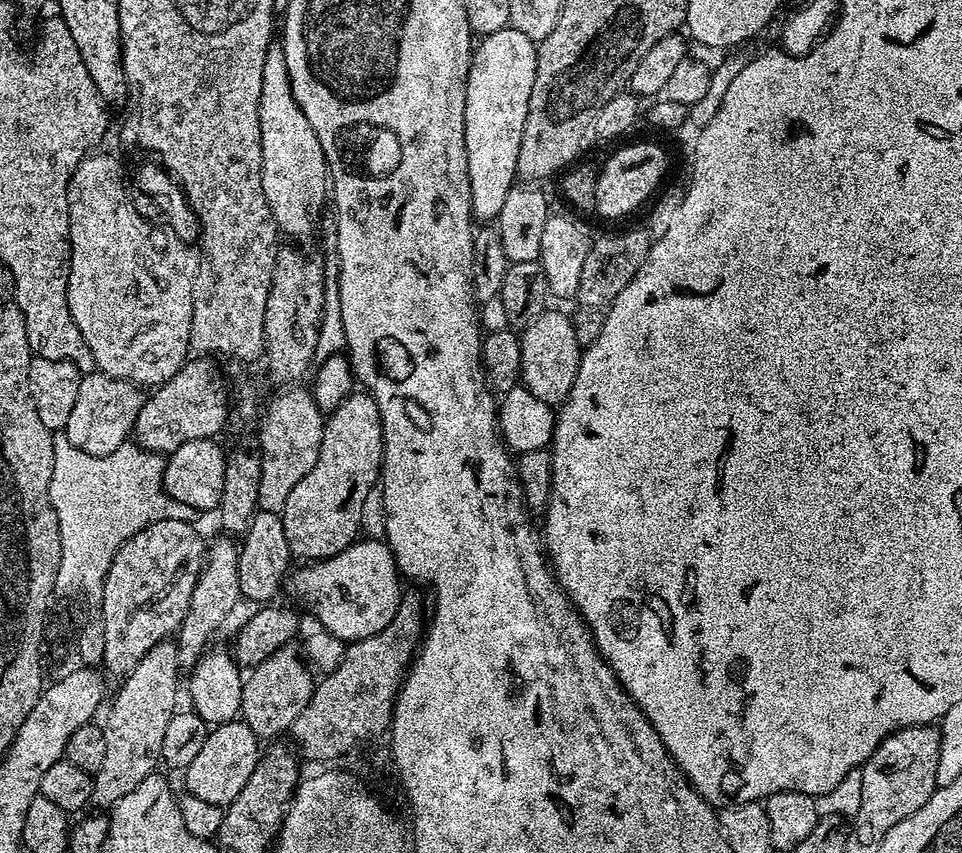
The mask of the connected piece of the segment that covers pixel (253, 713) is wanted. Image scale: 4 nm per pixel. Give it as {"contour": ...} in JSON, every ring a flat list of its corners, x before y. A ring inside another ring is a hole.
{"contour":[[288,643,270,654,268,658,257,664,243,677,244,689,240,703,240,716,254,730,261,741,268,742,289,731,293,722,306,710,306,702,310,702,314,679,313,669,306,663,301,649,295,643]]}

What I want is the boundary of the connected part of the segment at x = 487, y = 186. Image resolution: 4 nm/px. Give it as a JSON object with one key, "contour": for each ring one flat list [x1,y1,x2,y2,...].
{"contour":[[511,26,491,32,489,36,483,37,475,45,472,53,472,61,470,62,470,70,468,71,468,85,466,86,466,154,468,155,468,169,470,170,470,190,472,191,472,215,477,221,492,222,499,217,502,210,502,202,506,202,506,194,510,194,510,190,517,183,518,177,516,167,518,166,518,146,522,146,522,130,526,126,526,110,530,102,530,90,534,86,534,74,536,73,536,49,537,45,530,38,526,38,526,34,522,34,522,30,514,30]]}

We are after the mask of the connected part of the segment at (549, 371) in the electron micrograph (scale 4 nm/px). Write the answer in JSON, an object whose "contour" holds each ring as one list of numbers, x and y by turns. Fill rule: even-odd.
{"contour":[[549,310,543,312,530,326,519,333,522,346,522,366,520,379,523,387,534,394,534,398,542,398,542,402,559,406,567,400,574,386,574,378,580,369,582,347,576,335,572,316,567,312]]}

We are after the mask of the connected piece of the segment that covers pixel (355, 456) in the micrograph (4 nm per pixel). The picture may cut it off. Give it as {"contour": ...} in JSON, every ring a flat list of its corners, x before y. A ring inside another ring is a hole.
{"contour":[[358,390,343,400,342,404,329,413,323,430,322,446,319,447,318,461,314,469,298,482,283,507,283,530,287,545,295,559,304,558,306,562,319,562,338,555,342,550,356,542,364,506,376,482,379,481,384,457,384,428,381,426,381,412,377,403,367,392]]}

